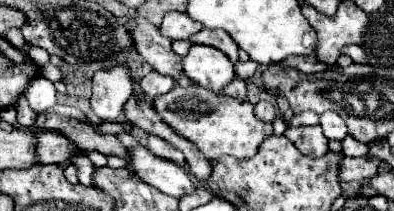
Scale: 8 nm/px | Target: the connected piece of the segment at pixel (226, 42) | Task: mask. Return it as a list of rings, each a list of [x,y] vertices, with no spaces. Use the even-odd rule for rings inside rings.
[[[200,29],[200,33],[196,33],[196,37],[190,39],[190,43],[200,43],[200,45],[210,45],[220,49],[222,53],[228,55],[228,59],[232,63],[238,61],[238,45],[234,43],[234,39],[222,31],[222,29]]]

